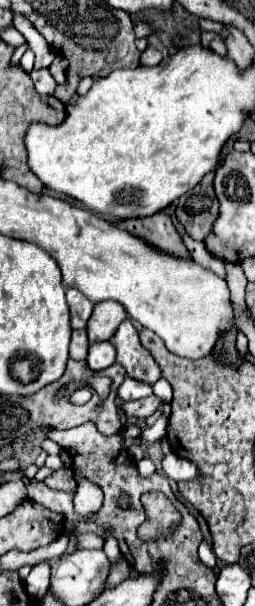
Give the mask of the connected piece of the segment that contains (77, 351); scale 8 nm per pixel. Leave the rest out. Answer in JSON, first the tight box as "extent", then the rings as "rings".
{"extent":[69,330,89,360],"rings":[[[73,330],[71,344],[69,344],[69,354],[71,354],[71,358],[73,358],[73,360],[85,360],[87,348],[89,348],[89,342],[87,342],[85,330]]]}

